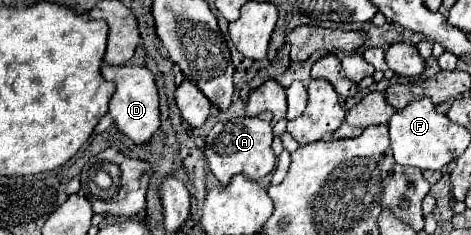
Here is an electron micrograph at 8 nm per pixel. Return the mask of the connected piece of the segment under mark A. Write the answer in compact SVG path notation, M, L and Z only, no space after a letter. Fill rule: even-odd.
M262 112L260 116L254 116L254 118L246 116L246 118L216 122L216 126L206 136L204 154L206 154L206 160L208 160L210 172L222 184L228 184L234 174L242 174L250 180L258 180L274 168L276 156L272 154L272 148L270 148L272 138L274 138L270 120L272 120L272 114Z

